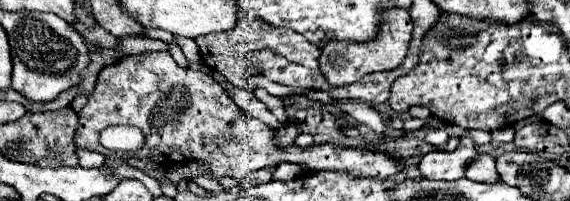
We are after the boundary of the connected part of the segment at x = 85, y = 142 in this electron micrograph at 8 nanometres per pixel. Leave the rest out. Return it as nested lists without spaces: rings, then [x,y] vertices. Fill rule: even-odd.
[[[150,52],[138,56],[124,56],[116,64],[102,68],[98,74],[94,92],[88,96],[86,106],[78,114],[78,128],[74,136],[76,148],[94,150],[106,156],[118,158],[152,158],[156,164],[168,166],[184,160],[202,160],[210,168],[214,178],[246,178],[250,172],[280,162],[296,162],[310,170],[334,170],[348,172],[356,178],[384,180],[398,170],[402,164],[388,158],[382,152],[354,150],[342,146],[312,146],[300,150],[296,146],[276,148],[274,130],[250,118],[240,110],[228,92],[206,72],[180,68],[168,52]],[[130,124],[144,132],[146,142],[136,152],[110,152],[100,144],[100,132],[106,126]]]

